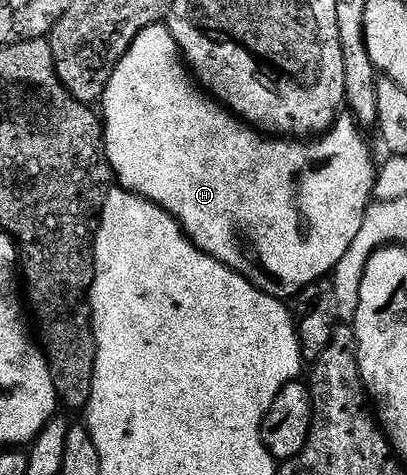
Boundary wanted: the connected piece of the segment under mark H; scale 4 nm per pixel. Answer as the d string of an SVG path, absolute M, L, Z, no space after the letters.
M154 23L131 42L131 47L125 53L125 57L121 57L117 69L113 69L113 77L109 77L109 85L101 100L102 107L101 118L103 137L107 140L107 159L111 162L111 169L118 186L168 211L171 216L179 220L191 244L197 249L221 261L237 274L244 275L253 286L273 296L274 299L290 300L298 296L300 290L310 283L328 278L341 261L341 257L345 257L345 249L353 245L353 237L357 237L358 231L361 230L361 221L365 221L367 208L373 202L377 163L371 160L371 147L363 136L364 128L357 122L354 114L340 114L327 134L312 138L310 141L286 137L264 137L254 127L224 109L212 96L196 86L185 66L183 56L179 53L177 41L173 41L171 30L163 23Z

